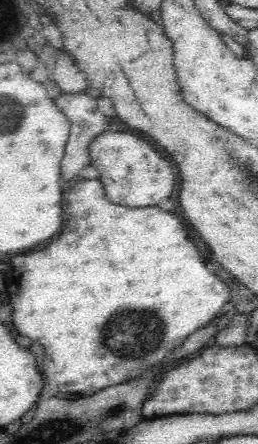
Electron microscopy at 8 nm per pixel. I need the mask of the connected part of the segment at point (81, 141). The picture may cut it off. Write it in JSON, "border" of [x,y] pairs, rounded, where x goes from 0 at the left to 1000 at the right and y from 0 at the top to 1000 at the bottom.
{"border":[[[240,209],[213,221],[213,234],[271,275],[252,356],[236,365],[236,401],[275,408],[291,396],[302,401],[314,378],[345,374],[345,322],[415,291],[415,266],[376,248],[376,230],[345,216]]]}

